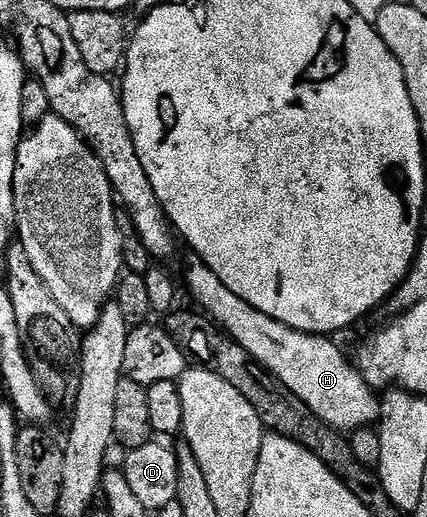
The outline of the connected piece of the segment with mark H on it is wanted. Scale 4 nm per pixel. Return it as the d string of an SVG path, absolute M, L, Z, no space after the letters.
M191 257L187 263L187 287L200 303L198 306L237 345L241 345L241 349L245 349L258 366L279 380L285 390L305 401L305 405L309 405L325 425L340 433L350 433L371 429L378 424L380 396L363 380L356 364L343 356L334 338L310 335L289 325L281 325L281 321L273 321L273 317L265 317L261 309L253 309L249 301L241 301L237 293L225 289L225 281L221 281L221 277L217 277L217 273L197 257Z

